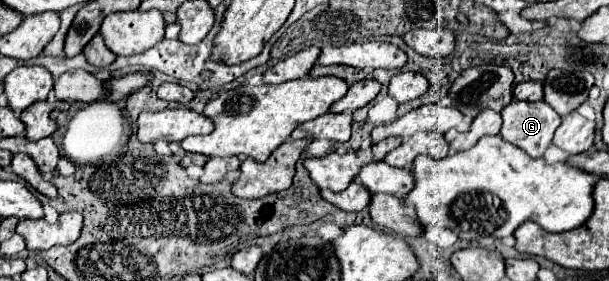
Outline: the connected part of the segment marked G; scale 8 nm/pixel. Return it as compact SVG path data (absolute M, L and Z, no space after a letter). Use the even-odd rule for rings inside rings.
M518 100L510 102L502 110L502 118L504 118L504 124L502 124L500 136L506 142L512 142L514 146L522 148L532 158L540 158L544 154L544 150L552 144L552 136L554 136L556 128L562 122L562 118L550 108L550 104L546 104L546 102L518 102Z

